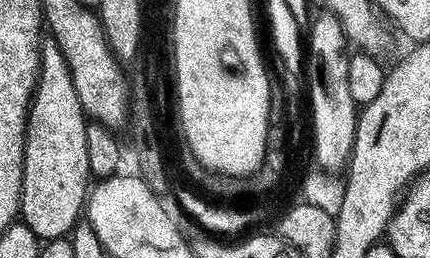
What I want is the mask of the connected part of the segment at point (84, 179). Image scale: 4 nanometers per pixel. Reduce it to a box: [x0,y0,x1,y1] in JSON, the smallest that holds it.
[19,40,91,240]

